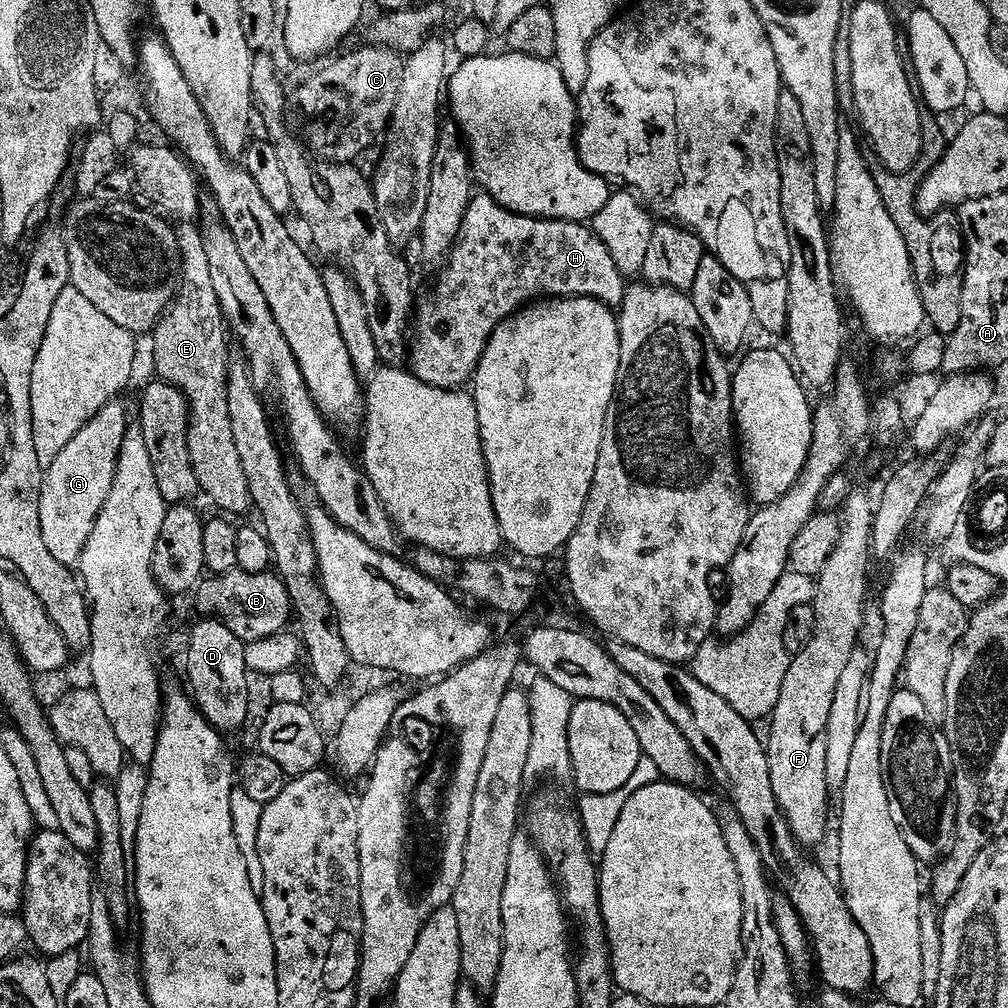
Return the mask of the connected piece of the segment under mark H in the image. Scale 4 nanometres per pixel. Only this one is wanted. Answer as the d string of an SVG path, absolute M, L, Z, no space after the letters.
M487 194L473 195L472 201L468 204L464 225L460 231L460 237L456 240L456 246L452 250L450 259L447 261L448 269L444 272L444 277L440 280L440 285L436 288L436 305L432 312L424 316L424 321L420 324L420 329L416 332L416 344L411 345L410 361L412 360L411 371L424 384L429 384L431 388L446 388L449 390L460 390L465 387L464 383L471 381L476 374L476 368L480 364L482 354L494 334L494 330L503 320L508 320L515 316L517 312L535 305L537 302L543 302L549 298L588 298L598 300L601 304L616 306L622 300L622 277L610 250L605 246L591 227L585 226L580 222L570 220L538 220L535 216L519 216L516 212L511 212L509 208L503 208L497 200L493 200Z

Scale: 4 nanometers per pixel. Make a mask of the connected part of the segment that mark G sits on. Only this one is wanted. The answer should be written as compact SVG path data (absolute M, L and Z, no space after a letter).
M113 398L94 418L66 442L66 446L54 458L52 464L43 469L38 484L36 505L38 506L38 526L42 530L42 542L50 550L54 562L65 566L79 565L82 550L90 540L94 522L112 485L116 473L116 462L128 436L128 412Z

